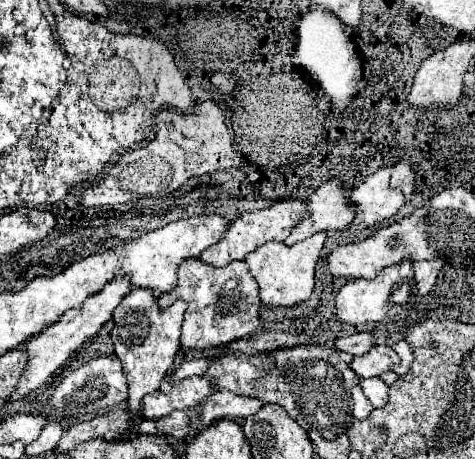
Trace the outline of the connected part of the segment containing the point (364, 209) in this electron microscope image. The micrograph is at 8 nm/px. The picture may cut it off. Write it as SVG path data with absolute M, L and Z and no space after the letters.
M391 164L379 168L349 194L351 202L361 210L367 228L373 228L377 222L397 214L397 210L405 202L401 190L389 186L391 172L393 172Z

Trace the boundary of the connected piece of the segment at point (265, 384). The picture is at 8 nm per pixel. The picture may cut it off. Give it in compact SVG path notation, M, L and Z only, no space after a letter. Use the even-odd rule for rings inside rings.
M299 344L291 348L279 348L257 354L243 352L221 354L215 358L215 362L203 376L175 382L167 392L157 390L145 396L141 418L155 420L173 410L193 408L197 404L203 404L213 392L227 388L241 396L279 404L281 408L287 410L289 416L293 416L293 420L301 428L317 430L323 438L337 438L353 422L351 388L359 384L357 374L349 370L349 360L353 360L351 354L315 344Z

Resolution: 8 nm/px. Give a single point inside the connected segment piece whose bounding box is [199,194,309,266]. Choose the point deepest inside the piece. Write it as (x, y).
(254, 228)

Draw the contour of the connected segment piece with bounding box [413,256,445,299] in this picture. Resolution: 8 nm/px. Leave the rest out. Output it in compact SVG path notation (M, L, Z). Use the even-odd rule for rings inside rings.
M436 257L432 260L421 260L413 262L413 270L415 270L415 283L417 284L417 298L421 299L423 295L428 294L435 285L441 268L445 264L443 258Z

